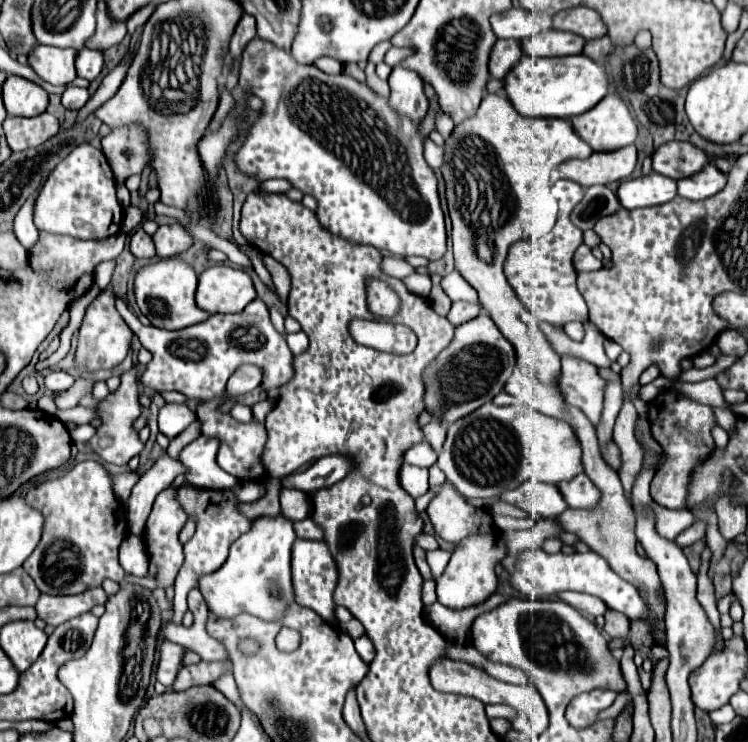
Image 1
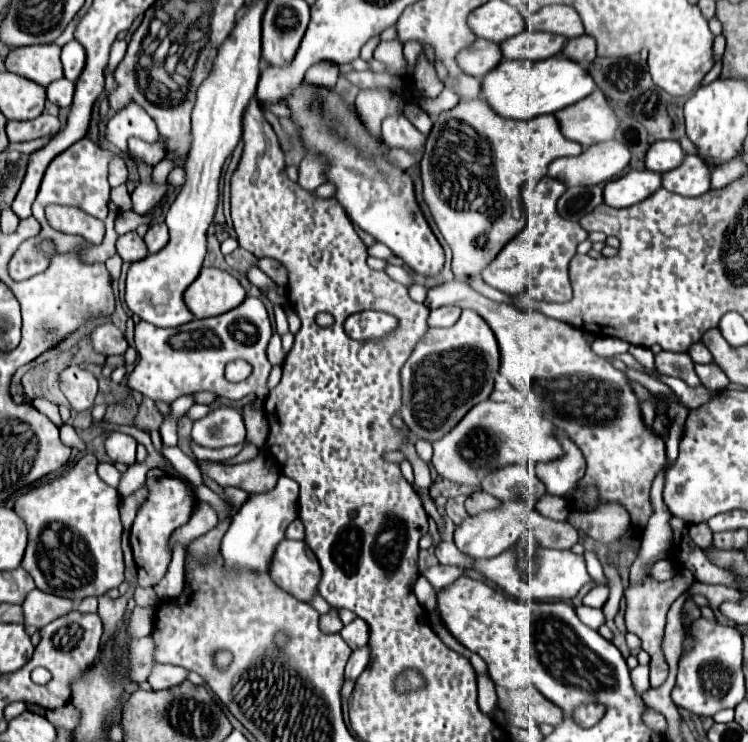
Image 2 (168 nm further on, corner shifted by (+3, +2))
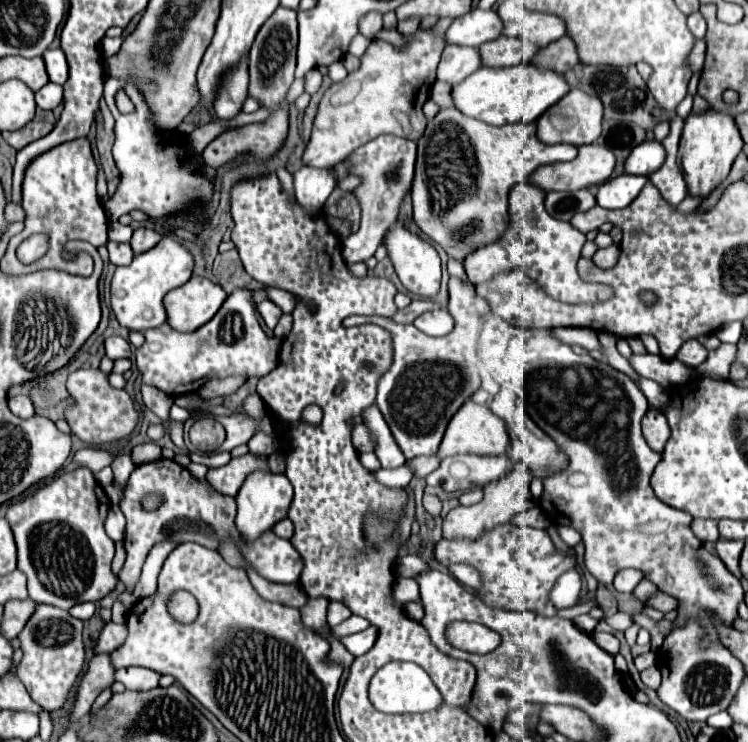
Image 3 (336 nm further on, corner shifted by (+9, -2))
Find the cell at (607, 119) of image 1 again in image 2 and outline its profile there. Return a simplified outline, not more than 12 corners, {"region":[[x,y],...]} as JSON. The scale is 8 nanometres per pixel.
{"region":[[598,88],[554,116],[562,136],[588,148],[612,140],[614,110]]}

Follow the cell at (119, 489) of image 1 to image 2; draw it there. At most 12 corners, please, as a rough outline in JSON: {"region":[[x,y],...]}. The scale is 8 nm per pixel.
{"region":[[110,462],[98,464],[98,476],[118,486],[120,472]]}

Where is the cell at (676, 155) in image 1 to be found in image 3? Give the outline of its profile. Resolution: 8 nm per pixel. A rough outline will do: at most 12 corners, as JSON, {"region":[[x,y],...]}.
{"region":[[660,142],[638,144],[626,160],[628,174],[650,176],[666,158]]}

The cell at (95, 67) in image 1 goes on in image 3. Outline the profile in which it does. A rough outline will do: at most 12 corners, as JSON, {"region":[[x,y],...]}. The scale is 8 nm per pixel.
{"region":[[62,48],[42,54],[50,82],[68,80],[68,62]]}

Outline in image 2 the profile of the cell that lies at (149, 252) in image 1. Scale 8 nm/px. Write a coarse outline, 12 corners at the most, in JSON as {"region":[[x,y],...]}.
{"region":[[136,232],[118,238],[116,252],[124,262],[146,258],[148,250]]}

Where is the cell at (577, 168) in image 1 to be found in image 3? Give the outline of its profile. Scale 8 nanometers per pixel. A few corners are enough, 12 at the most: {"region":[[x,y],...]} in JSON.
{"region":[[580,146],[570,162],[540,166],[530,182],[546,192],[604,184],[616,158]]}

